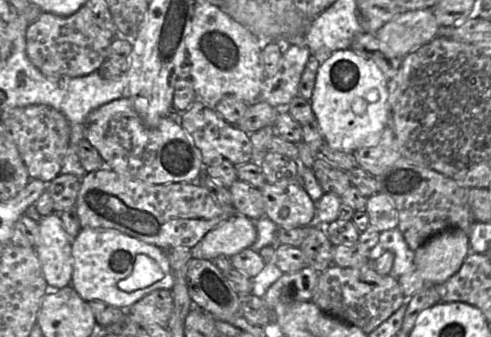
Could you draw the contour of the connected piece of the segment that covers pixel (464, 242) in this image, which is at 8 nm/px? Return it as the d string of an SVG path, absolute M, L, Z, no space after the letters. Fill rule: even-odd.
M458 228L444 230L415 251L415 270L427 285L440 285L458 272L470 253L473 252L464 231Z

